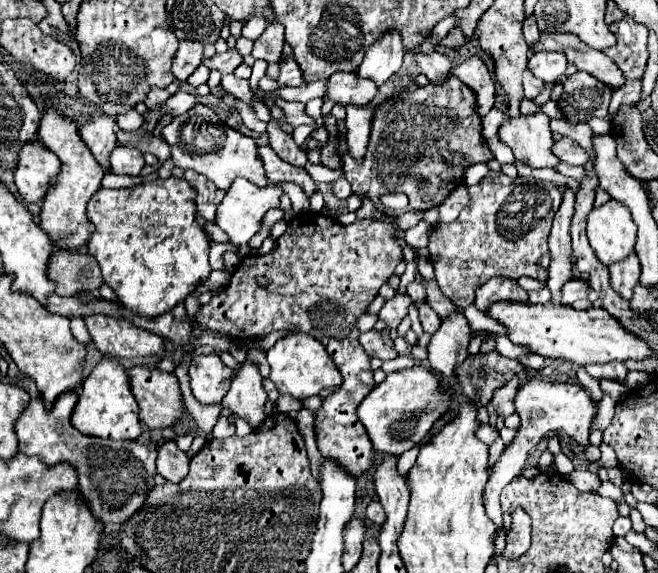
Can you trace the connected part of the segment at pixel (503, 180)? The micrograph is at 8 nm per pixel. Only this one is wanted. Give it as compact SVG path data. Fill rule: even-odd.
M489 171L483 181L469 187L471 201L463 207L459 217L451 223L439 223L433 227L429 237L429 259L435 267L435 281L439 289L459 307L465 309L475 303L475 291L479 285L489 281L491 277L509 277L519 279L523 275L533 279L547 279L547 273L537 267L537 259L549 251L547 239L551 231L551 221L555 211L561 205L561 191L555 183L535 181L535 179L511 179L503 173Z

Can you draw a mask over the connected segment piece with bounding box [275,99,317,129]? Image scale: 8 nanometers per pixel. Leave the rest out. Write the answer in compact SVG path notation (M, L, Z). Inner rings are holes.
M277 99L275 105L283 109L283 113L285 113L285 121L287 121L291 127L309 125L309 127L317 129L317 121L305 113L305 105L303 105L303 103L291 103L291 101L287 103L287 101Z

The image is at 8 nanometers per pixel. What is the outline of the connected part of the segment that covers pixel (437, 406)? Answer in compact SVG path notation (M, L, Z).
M411 367L389 373L383 383L375 385L361 401L357 415L369 433L375 451L401 455L419 445L429 433L431 425L449 409L449 395L439 391L439 377L427 367Z

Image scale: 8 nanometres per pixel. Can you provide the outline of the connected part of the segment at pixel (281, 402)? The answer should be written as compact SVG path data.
M279 395L277 401L277 408L279 413L288 414L293 410L301 410L303 406L298 399L291 397L290 395Z

